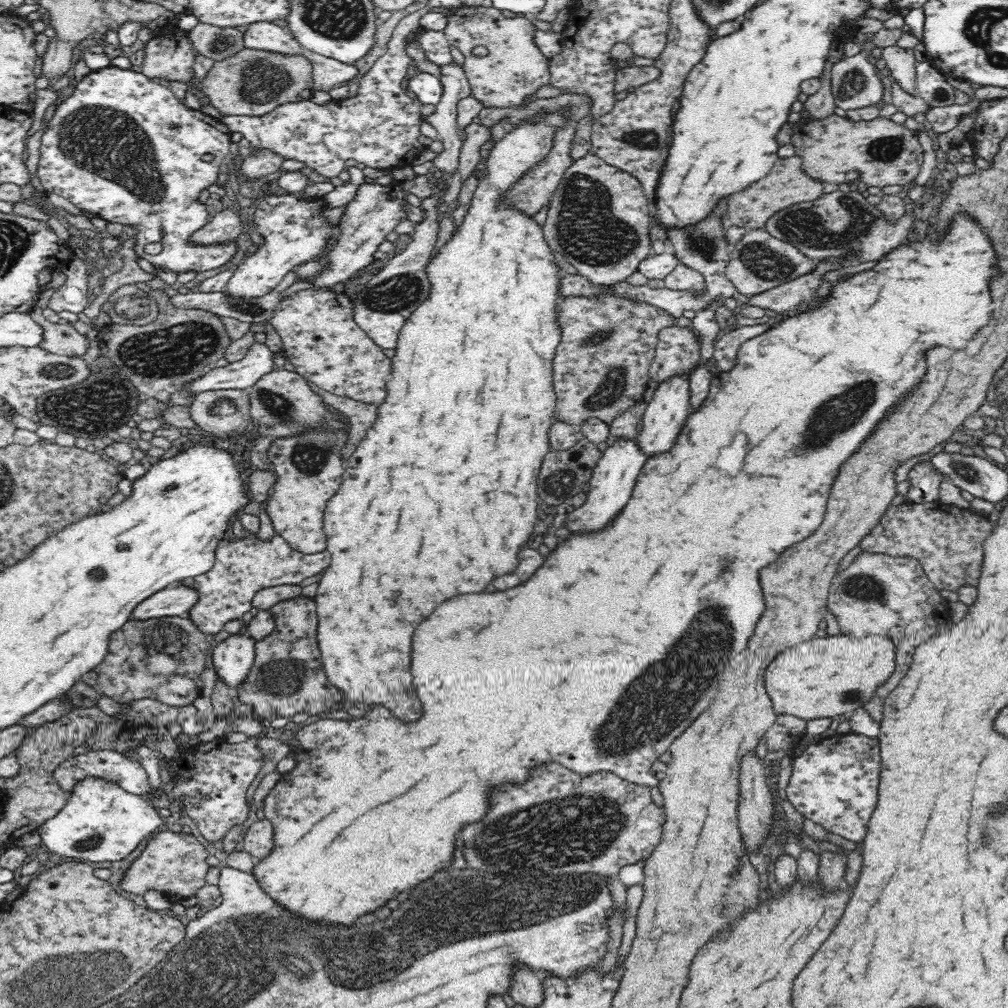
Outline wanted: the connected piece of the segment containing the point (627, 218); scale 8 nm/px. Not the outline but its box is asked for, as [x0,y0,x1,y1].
[544,154,653,285]

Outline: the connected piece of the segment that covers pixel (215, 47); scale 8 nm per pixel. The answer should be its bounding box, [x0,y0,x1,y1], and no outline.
[188,23,245,61]

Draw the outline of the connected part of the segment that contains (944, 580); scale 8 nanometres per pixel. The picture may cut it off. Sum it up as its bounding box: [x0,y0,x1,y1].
[859,498,995,592]

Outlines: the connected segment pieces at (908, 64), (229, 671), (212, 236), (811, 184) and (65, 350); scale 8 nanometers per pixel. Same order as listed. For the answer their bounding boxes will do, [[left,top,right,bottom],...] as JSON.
[[882,45,917,96],[212,635,254,690],[191,206,242,244],[727,156,824,230],[30,306,90,358]]

